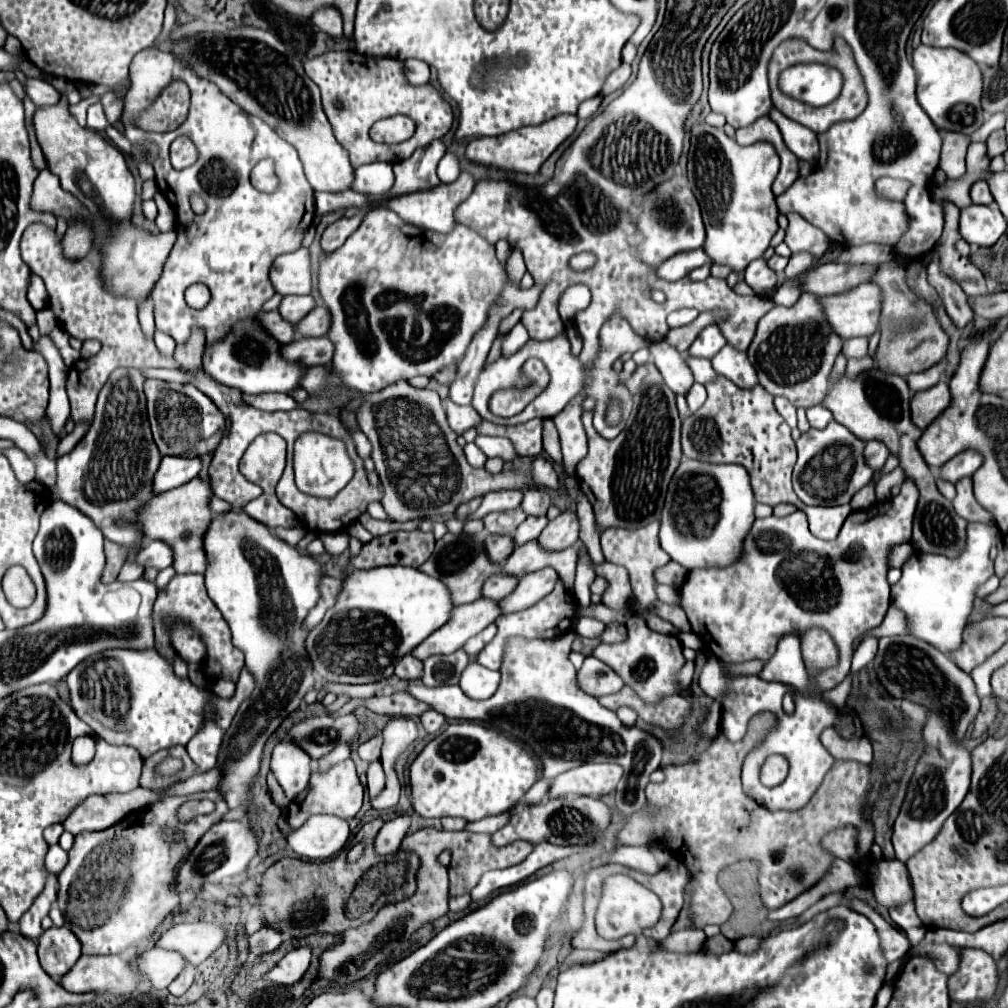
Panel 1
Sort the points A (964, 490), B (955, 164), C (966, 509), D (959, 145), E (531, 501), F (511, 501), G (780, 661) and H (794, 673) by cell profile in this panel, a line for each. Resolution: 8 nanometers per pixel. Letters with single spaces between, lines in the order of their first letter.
A C
B D
E
F
G H

